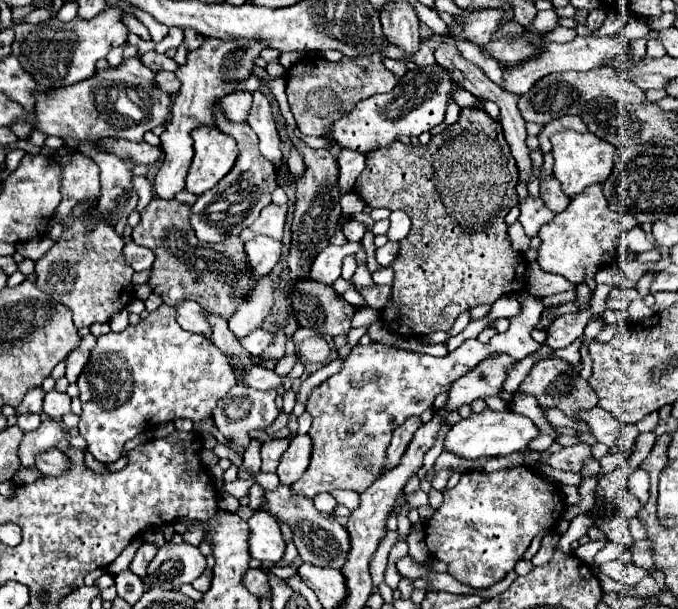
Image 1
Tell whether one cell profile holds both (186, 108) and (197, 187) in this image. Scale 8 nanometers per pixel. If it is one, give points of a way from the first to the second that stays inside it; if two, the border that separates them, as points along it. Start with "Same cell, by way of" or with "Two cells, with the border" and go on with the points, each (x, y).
Two cells, with the border (185, 189), (187, 175), (194, 158), (192, 130), (198, 126), (214, 127), (215, 125)

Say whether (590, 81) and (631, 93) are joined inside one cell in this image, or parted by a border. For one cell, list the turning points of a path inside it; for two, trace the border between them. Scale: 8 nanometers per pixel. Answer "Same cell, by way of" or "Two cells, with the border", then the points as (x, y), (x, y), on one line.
Same cell, by way of (621, 87)

